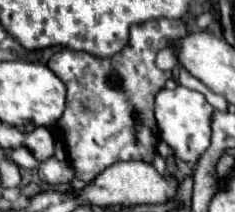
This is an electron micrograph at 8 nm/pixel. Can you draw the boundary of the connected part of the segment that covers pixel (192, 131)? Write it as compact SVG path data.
M178 85L176 89L160 89L156 93L154 103L156 123L160 129L162 141L172 149L172 153L186 161L196 163L200 155L210 147L210 117L212 117L212 105L204 99L202 93L186 89L184 85Z

